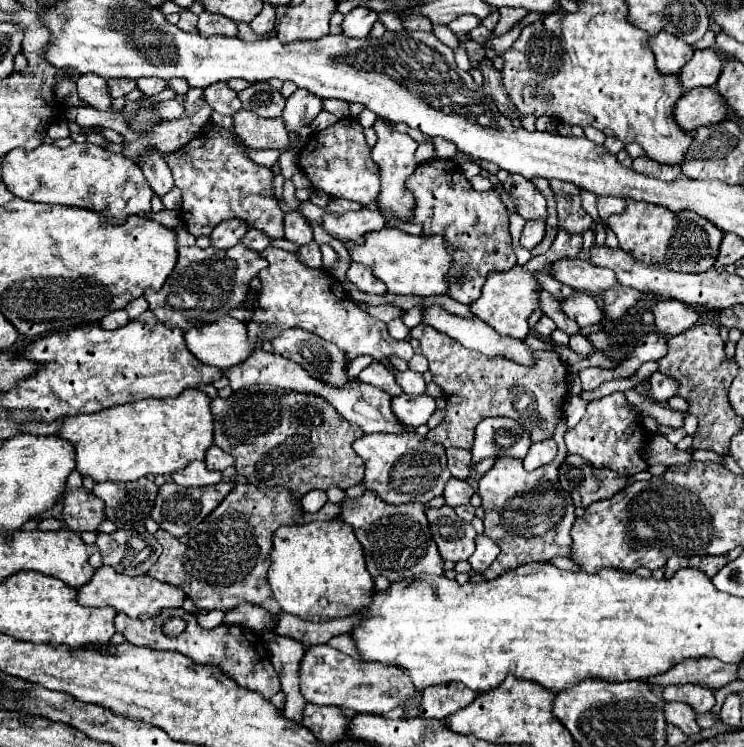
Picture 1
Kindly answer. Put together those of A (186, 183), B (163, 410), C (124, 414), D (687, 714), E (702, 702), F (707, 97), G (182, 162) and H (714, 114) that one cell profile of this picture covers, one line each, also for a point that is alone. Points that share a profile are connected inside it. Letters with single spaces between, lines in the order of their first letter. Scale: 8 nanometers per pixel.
A G
B C
D
E
F H

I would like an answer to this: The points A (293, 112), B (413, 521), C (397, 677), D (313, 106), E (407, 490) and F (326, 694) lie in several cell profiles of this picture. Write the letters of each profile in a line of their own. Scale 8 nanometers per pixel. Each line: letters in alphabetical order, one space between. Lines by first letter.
A D
B
C F
E

